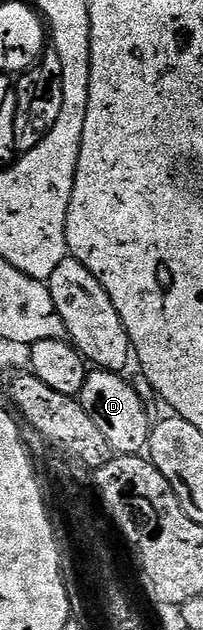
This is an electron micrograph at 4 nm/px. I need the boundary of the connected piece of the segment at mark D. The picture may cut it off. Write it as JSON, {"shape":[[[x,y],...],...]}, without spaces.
{"shape":[[[89,370],[84,387],[79,393],[80,404],[90,413],[90,421],[102,429],[102,437],[111,445],[113,452],[121,455],[139,455],[148,446],[150,424],[146,409],[138,393],[123,374],[115,371]]]}

